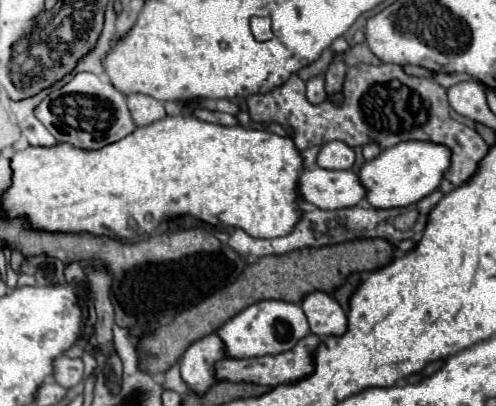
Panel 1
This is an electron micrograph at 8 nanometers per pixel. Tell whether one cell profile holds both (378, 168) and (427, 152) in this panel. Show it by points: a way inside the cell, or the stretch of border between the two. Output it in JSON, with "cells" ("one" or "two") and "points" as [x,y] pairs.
{"cells":"one","points":[[401,152],[415,148]]}

